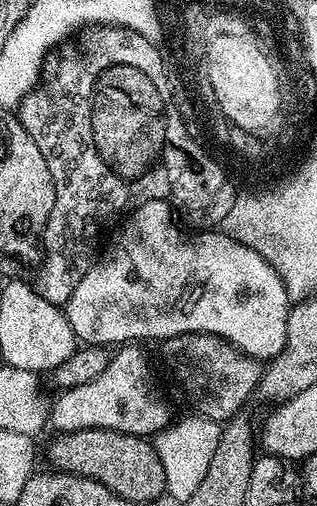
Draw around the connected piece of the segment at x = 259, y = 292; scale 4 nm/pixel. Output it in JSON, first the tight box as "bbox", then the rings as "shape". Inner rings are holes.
{"bbox":[65,200,289,362],"shape":[[[150,200],[143,202],[141,206],[132,208],[126,213],[125,219],[122,221],[123,229],[119,232],[119,237],[111,244],[111,249],[107,253],[100,255],[95,263],[85,274],[85,278],[81,278],[81,282],[77,282],[77,290],[73,290],[73,294],[66,302],[65,313],[69,326],[75,332],[76,337],[84,345],[102,345],[102,346],[123,346],[128,342],[143,342],[139,340],[156,340],[162,342],[168,340],[171,336],[180,336],[186,332],[204,332],[205,334],[213,334],[220,336],[222,340],[227,340],[233,347],[253,357],[254,360],[260,362],[270,362],[279,355],[285,346],[285,336],[287,334],[287,314],[289,311],[289,297],[283,281],[278,276],[277,270],[268,261],[257,254],[257,251],[251,250],[247,246],[243,246],[233,238],[229,237],[222,230],[199,230],[196,236],[186,236],[181,229],[175,225],[176,217],[173,215],[173,209],[165,200]]]}

